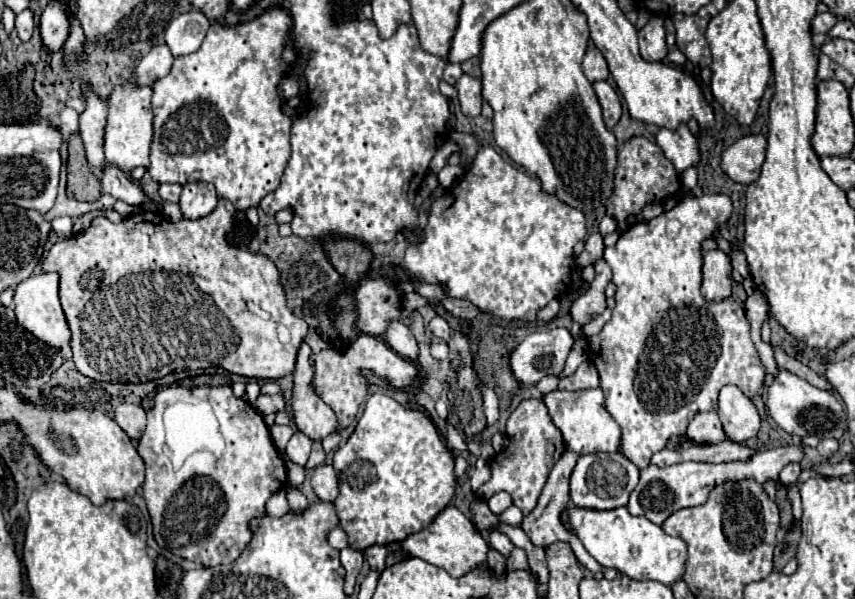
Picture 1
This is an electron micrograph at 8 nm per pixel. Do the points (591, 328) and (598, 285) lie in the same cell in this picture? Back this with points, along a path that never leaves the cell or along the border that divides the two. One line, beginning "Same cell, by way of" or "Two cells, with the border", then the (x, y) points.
Two cells, with the border (580, 328), (585, 324), (589, 323), (594, 318), (601, 315), (607, 308)

